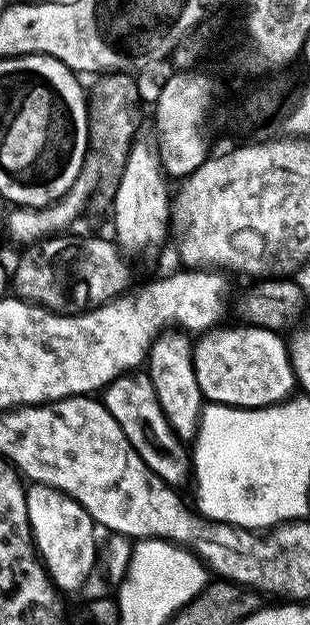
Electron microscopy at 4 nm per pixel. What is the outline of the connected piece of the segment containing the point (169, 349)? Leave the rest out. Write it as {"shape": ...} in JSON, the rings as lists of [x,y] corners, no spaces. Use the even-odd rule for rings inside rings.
{"shape":[[[165,330],[153,342],[146,361],[146,371],[152,379],[154,394],[158,394],[162,414],[181,442],[191,441],[200,427],[202,397],[192,365],[192,345],[193,341],[183,331]]]}

